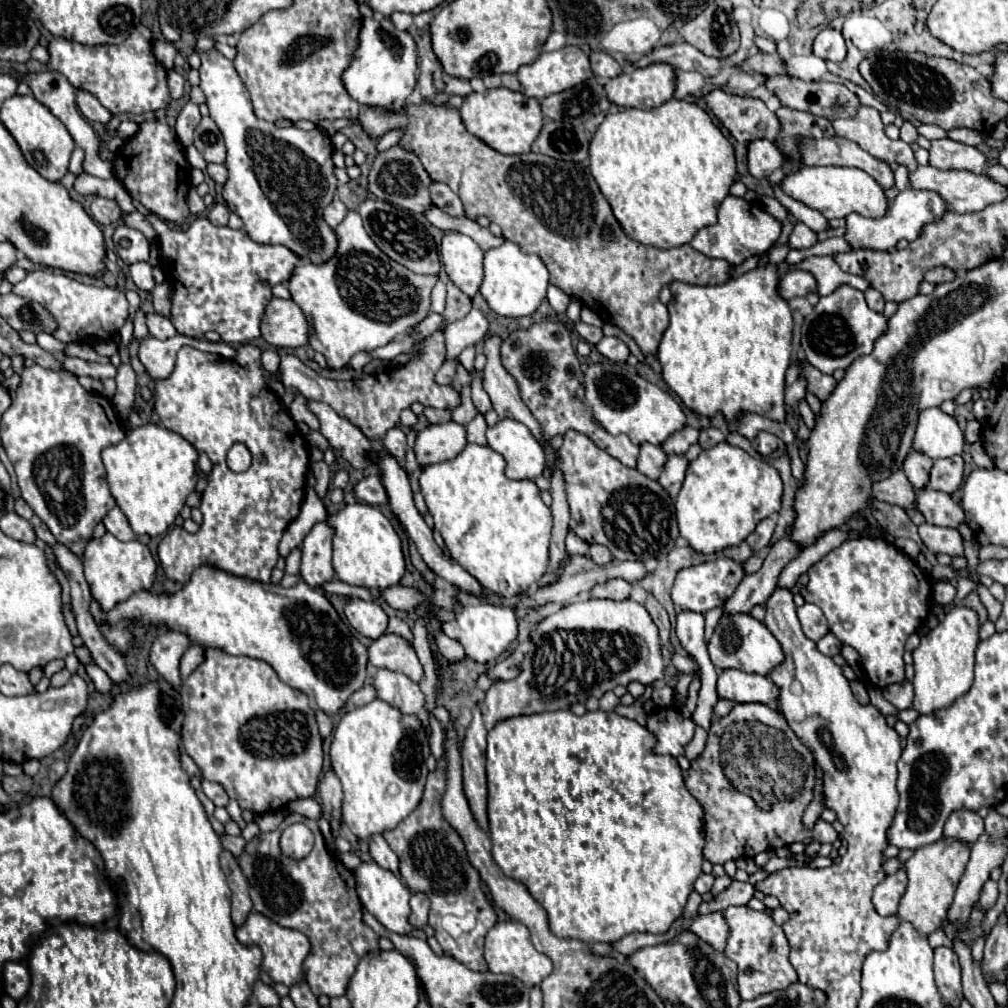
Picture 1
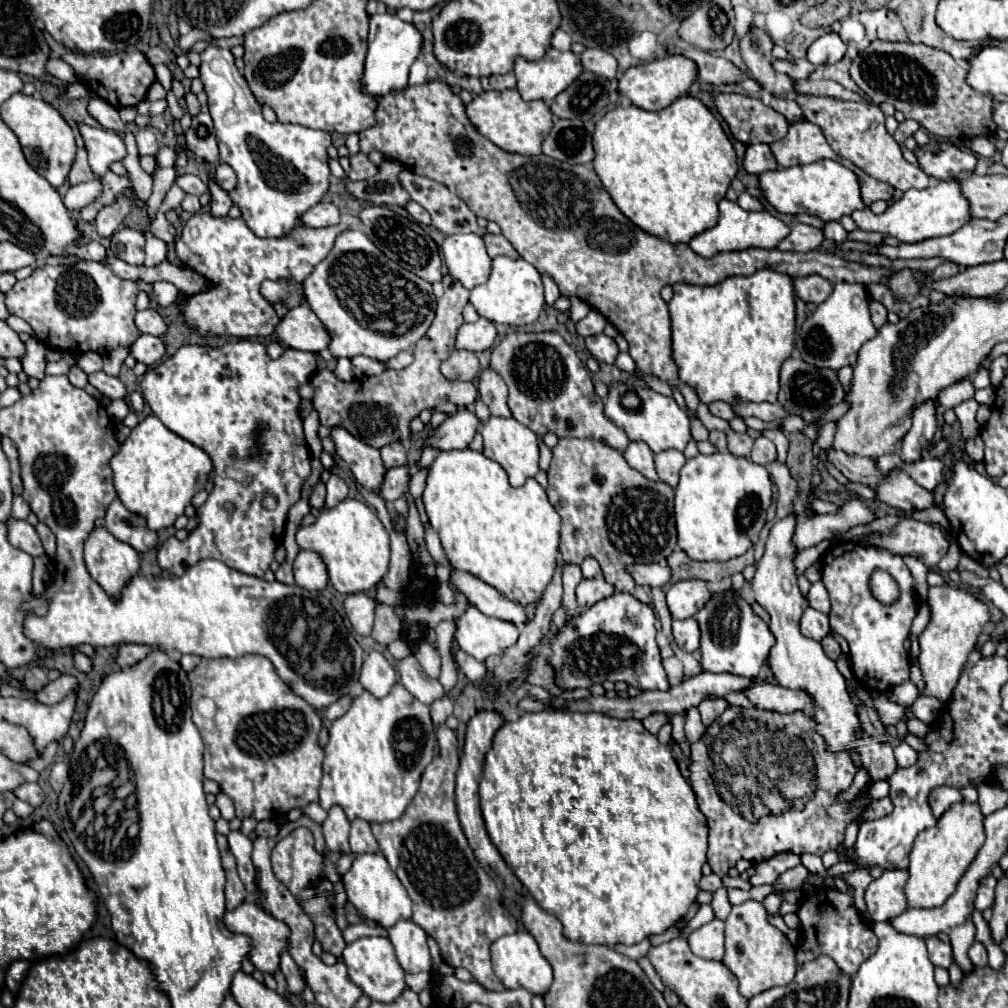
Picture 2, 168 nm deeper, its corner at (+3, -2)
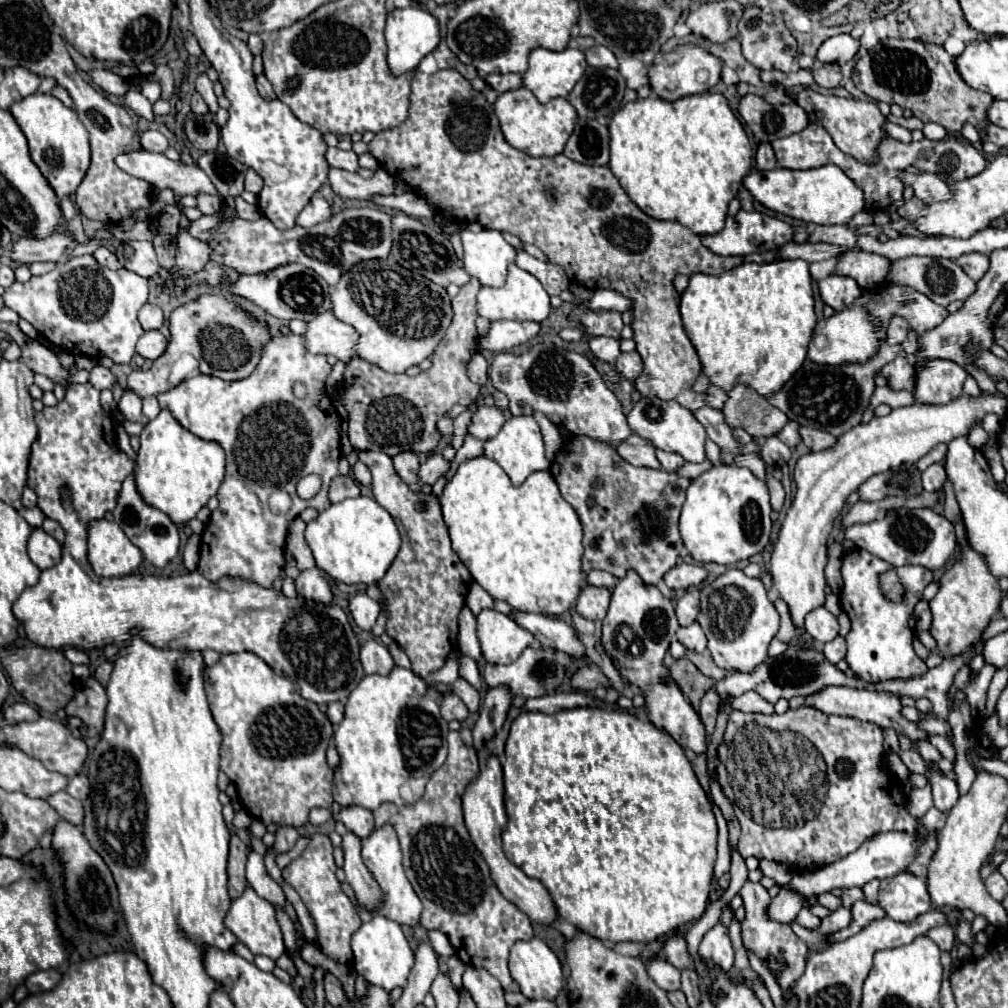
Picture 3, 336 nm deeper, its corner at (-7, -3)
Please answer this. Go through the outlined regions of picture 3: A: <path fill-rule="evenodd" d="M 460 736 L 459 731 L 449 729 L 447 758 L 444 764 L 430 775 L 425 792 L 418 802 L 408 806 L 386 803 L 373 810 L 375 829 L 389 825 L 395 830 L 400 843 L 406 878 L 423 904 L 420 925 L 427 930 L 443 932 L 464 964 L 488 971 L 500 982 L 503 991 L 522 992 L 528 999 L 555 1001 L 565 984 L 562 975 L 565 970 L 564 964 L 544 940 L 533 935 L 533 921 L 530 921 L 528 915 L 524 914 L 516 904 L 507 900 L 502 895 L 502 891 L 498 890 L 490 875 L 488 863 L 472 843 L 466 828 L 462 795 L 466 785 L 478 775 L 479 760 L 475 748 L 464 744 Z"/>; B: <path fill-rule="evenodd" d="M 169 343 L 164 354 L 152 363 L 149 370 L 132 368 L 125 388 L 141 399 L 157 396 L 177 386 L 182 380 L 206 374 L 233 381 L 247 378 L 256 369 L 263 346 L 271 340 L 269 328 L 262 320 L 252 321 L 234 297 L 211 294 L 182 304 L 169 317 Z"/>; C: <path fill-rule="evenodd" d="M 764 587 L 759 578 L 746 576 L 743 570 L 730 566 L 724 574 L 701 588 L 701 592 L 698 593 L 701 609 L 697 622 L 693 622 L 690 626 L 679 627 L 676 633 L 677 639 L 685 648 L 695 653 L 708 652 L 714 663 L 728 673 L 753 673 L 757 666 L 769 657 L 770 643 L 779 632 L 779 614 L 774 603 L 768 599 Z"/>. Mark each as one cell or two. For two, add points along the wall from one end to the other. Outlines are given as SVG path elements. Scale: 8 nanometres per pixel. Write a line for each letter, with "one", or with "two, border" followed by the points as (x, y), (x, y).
A: two, border (533, 936), (519, 939), (510, 948), (508, 954), (508, 971), (521, 991)
B: one
C: two, border (697, 620), (706, 639), (707, 651)

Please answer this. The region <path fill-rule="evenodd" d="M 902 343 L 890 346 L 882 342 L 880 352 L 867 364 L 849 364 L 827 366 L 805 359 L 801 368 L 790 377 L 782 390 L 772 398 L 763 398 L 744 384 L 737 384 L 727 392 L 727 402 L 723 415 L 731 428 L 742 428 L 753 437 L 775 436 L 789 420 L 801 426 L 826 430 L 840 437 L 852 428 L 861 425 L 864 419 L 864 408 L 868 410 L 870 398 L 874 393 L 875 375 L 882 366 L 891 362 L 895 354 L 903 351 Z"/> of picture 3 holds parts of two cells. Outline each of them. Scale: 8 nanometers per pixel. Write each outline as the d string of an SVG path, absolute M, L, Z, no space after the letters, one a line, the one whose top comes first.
M882 342L880 352L867 364L827 366L805 359L801 368L790 377L778 394L769 398L769 402L782 410L789 420L794 420L801 426L826 430L840 437L862 424L864 419L860 418L864 414L864 408L868 410L874 393L875 375L884 364L895 358L896 353L903 351L902 346L902 343L890 346L887 342Z
M737 384L727 392L723 415L729 427L742 428L753 437L775 436L789 421L769 399L744 384Z

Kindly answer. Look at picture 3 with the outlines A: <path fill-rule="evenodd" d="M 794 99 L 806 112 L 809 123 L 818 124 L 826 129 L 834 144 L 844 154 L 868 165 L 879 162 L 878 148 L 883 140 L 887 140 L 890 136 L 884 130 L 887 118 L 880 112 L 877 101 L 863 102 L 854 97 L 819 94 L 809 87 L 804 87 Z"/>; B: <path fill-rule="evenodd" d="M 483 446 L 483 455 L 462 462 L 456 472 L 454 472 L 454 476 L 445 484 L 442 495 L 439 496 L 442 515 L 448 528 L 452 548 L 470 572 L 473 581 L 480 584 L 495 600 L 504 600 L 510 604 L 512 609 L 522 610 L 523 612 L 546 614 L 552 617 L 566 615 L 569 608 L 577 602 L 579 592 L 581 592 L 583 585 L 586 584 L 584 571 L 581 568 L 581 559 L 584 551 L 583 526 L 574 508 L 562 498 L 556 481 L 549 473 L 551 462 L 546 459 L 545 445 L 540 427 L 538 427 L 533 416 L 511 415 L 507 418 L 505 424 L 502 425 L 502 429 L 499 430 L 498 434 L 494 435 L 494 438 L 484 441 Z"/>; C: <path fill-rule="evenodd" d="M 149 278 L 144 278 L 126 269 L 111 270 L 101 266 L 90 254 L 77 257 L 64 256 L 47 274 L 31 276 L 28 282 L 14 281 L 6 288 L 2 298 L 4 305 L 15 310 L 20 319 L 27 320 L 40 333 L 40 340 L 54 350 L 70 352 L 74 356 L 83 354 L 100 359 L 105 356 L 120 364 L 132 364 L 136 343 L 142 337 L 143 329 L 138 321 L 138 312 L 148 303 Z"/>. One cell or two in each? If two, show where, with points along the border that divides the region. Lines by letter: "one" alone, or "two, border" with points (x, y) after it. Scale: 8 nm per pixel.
A: one
B: two, border (483, 455), (493, 459), (516, 486), (522, 483), (534, 471), (548, 471)
C: one

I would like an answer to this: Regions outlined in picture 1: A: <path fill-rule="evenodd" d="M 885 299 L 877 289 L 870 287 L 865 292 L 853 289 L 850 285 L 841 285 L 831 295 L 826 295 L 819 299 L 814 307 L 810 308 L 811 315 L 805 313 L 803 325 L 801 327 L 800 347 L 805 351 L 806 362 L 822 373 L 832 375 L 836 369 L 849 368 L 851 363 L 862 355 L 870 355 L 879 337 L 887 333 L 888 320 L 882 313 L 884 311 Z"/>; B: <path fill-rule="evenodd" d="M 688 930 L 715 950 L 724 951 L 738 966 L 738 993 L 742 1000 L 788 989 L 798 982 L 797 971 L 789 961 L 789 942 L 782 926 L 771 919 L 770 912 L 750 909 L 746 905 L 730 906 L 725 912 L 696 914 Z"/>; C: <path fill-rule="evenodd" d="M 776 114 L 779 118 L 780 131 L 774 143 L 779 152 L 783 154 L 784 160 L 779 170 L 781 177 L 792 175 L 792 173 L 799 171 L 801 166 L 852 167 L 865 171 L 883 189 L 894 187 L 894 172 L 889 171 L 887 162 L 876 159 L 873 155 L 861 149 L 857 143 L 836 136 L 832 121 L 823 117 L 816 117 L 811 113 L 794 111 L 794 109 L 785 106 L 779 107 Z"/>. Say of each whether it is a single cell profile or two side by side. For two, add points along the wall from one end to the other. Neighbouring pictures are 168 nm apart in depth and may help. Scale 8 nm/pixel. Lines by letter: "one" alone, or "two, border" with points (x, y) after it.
A: two, border (864, 292), (863, 296), (866, 303), (874, 310), (881, 312)
B: two, border (724, 912), (724, 919), (729, 930), (724, 950)
C: two, border (835, 136), (804, 138), (799, 143), (799, 161), (802, 165)

